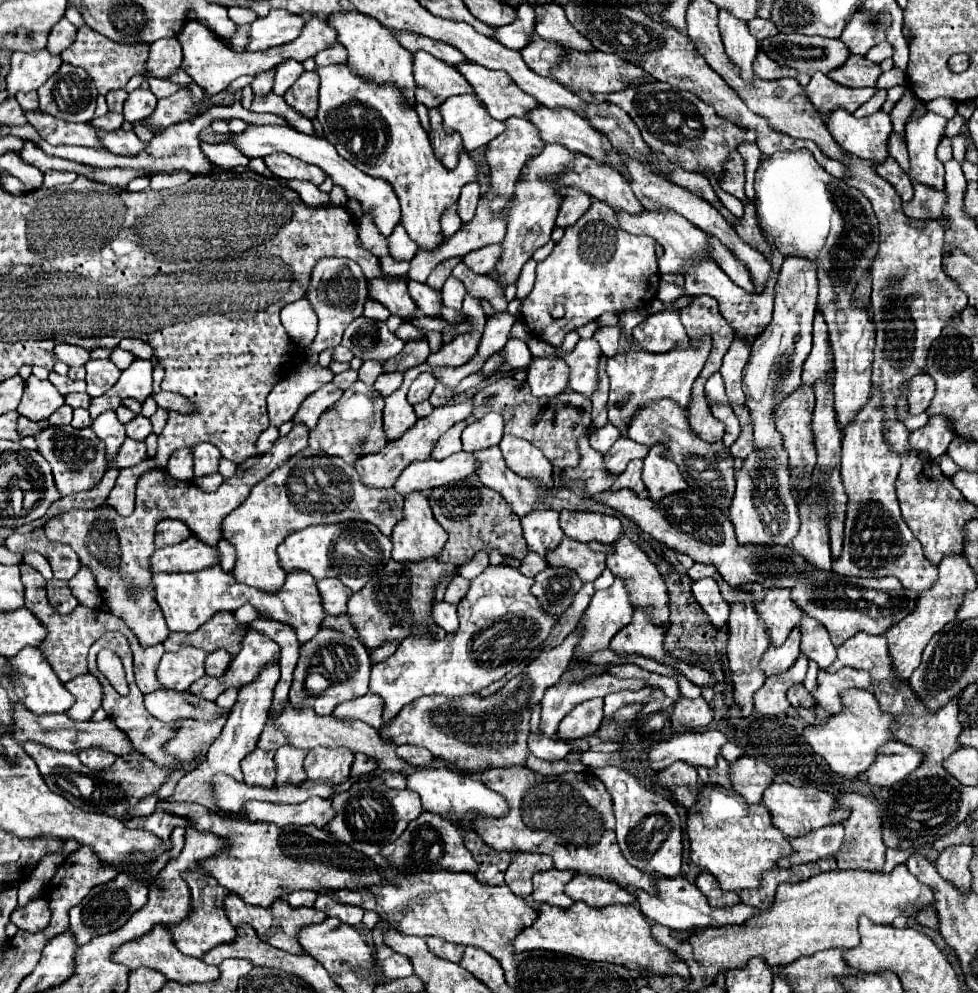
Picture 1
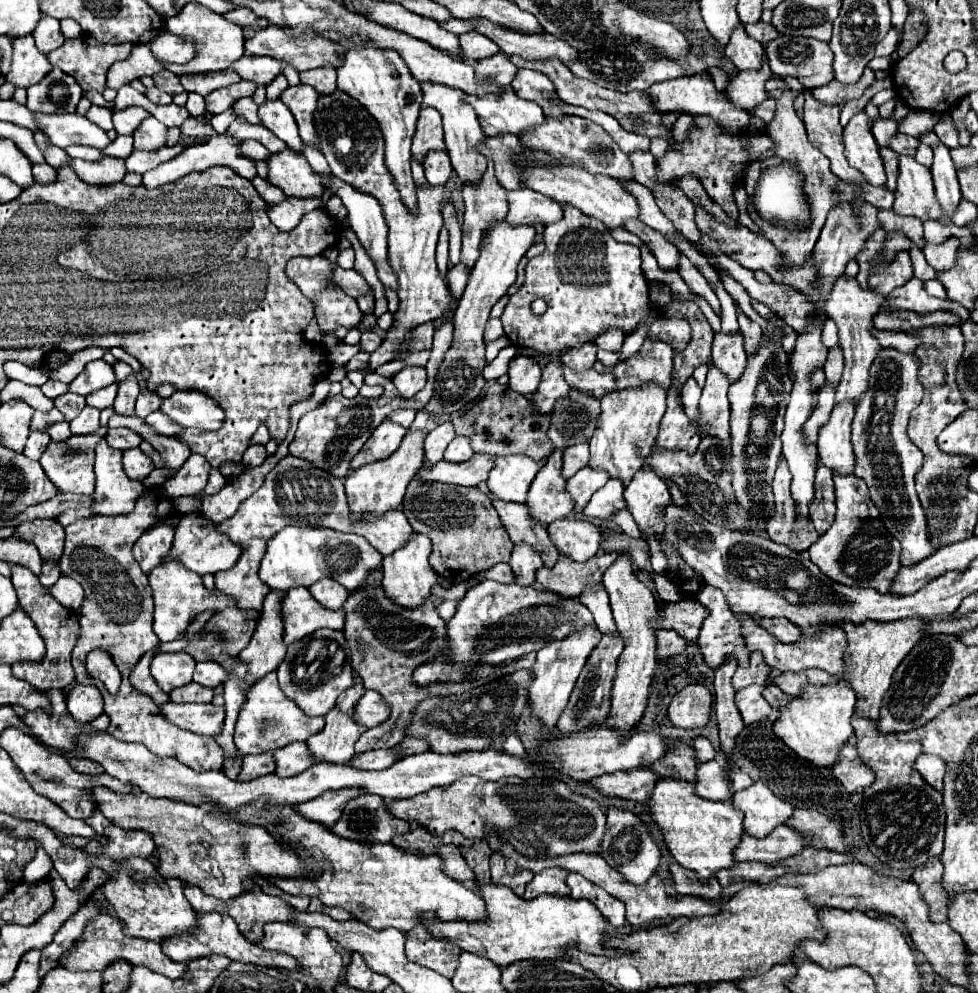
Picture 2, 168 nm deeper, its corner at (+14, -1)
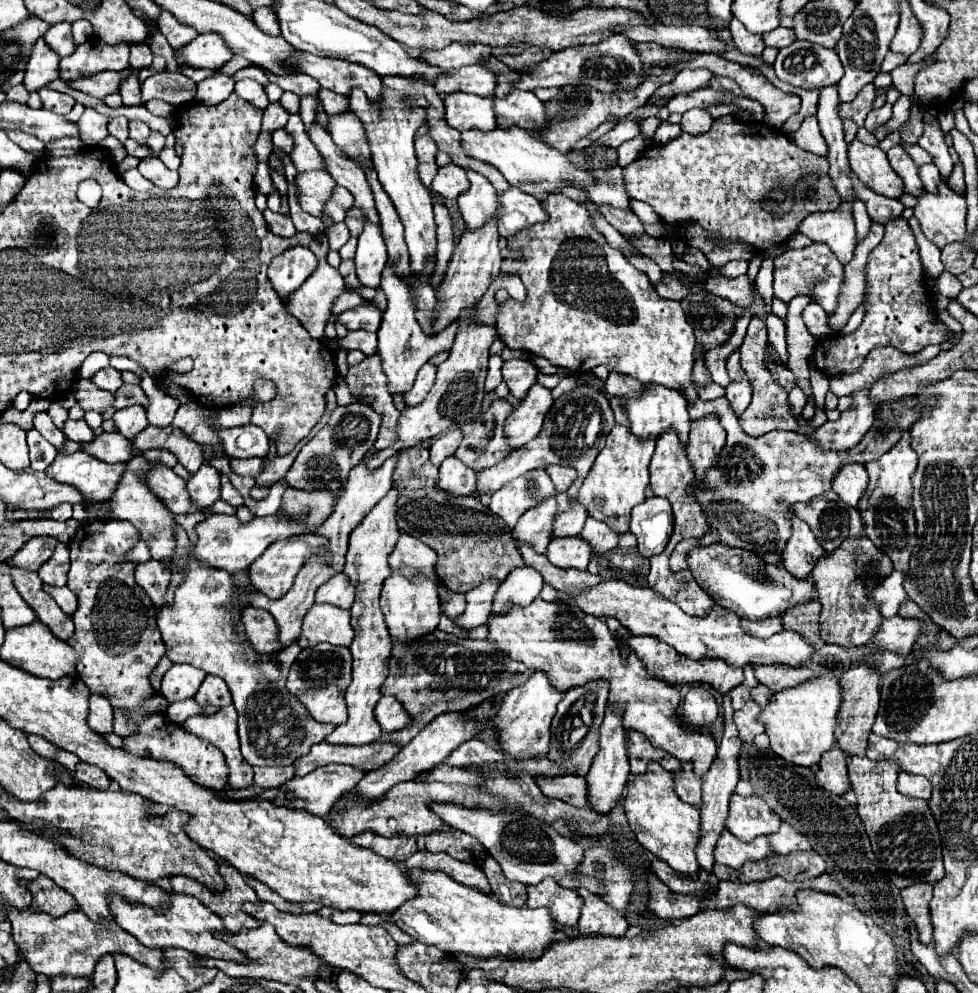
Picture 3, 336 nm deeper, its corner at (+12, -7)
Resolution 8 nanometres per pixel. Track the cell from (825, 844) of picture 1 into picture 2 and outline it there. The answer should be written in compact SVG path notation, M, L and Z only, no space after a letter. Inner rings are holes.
M782 824L764 838L752 838L748 834L742 834L740 844L734 848L734 860L778 864L788 856L798 854L804 846L806 838L798 836L798 832Z

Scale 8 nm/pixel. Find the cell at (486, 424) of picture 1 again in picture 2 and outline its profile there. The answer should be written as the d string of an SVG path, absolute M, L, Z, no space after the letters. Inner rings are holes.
M456 436L450 442L450 446L446 448L446 452L444 452L444 460L446 462L454 462L454 464L470 460L472 456L474 456L474 452L472 452L470 440L466 440L466 436Z

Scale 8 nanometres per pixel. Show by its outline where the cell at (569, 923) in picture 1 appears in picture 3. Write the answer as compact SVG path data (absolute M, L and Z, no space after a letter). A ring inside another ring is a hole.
M408 870L408 874L418 886L418 896L400 906L390 920L418 942L436 946L448 954L508 960L536 960L556 942L558 924L548 908L530 910L526 906L504 906L496 894L464 886L444 872Z

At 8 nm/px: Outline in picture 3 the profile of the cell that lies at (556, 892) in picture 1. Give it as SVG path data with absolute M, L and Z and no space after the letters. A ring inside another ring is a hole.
M546 878L536 886L528 886L528 908L546 906L552 910L552 918L562 926L574 926L580 916L582 898L576 890L562 888L554 878Z

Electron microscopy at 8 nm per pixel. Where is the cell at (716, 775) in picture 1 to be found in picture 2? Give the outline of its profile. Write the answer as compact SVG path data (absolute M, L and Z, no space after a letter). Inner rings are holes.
M670 742L668 752L658 760L656 764L650 764L648 768L658 772L658 776L670 776L686 782L696 780L696 756L690 752L692 748L682 742Z

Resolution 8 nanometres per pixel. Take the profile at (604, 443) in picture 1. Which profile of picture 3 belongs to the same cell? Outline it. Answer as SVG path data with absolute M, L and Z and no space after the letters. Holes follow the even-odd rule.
M548 466L546 472L550 474L556 486L556 492L566 492L572 486L572 482L576 480L576 470L572 470L570 466Z

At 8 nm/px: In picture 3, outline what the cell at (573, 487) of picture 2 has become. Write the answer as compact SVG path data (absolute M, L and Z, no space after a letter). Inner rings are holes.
M566 492L558 494L558 516L554 522L554 536L578 536L582 532L586 510L578 498L568 498Z

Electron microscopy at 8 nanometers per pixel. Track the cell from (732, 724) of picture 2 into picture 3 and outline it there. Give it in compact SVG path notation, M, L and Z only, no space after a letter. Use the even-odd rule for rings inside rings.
M724 694L724 736L722 736L722 742L720 742L720 748L718 748L718 756L716 756L716 762L710 766L708 774L702 778L704 780L704 794L702 794L702 840L696 848L696 856L700 860L700 866L704 870L712 870L712 864L714 864L714 846L720 838L720 832L724 830L724 822L728 818L728 804L730 804L730 796L734 794L734 788L738 784L738 778L740 778L740 770L738 770L738 756L740 756L740 738L738 738L738 730L736 730L736 724L732 720L732 706L730 706L730 696Z

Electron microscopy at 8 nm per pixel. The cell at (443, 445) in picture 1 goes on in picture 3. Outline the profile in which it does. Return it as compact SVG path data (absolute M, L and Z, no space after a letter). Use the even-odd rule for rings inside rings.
M452 430L452 432L446 432L446 434L438 436L434 440L434 444L430 446L432 464L440 466L446 456L452 456L456 452L456 448L460 446L460 440L462 440L462 432L460 430Z

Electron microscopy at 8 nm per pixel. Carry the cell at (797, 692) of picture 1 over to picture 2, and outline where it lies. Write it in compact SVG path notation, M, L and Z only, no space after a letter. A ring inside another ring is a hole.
M766 684L766 686L764 686L762 696L764 696L766 702L768 702L770 706L774 706L774 708L778 708L778 706L786 706L786 702L790 700L790 696L786 696L780 688L776 688L776 686L772 686L772 684Z

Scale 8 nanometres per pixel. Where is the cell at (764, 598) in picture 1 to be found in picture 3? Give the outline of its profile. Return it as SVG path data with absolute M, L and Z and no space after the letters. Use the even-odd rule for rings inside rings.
M614 626L610 630L616 630L616 634L624 636L628 640L628 644L634 648L638 660L644 664L644 668L648 670L648 674L652 674L654 678L660 678L668 684L682 684L682 682L704 682L710 684L712 688L716 688L718 692L728 692L734 686L738 686L744 680L744 672L742 668L734 668L728 666L722 658L700 658L700 660L690 660L688 656L678 654L676 650L672 650L672 646L660 642L658 638L652 636L632 636L628 630L624 630L622 626Z

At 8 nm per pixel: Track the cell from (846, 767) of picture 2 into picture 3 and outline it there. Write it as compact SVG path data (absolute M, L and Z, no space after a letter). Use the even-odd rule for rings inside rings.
M838 746L822 754L816 778L824 790L830 790L834 794L846 794L850 790L852 784L846 774L846 754Z

